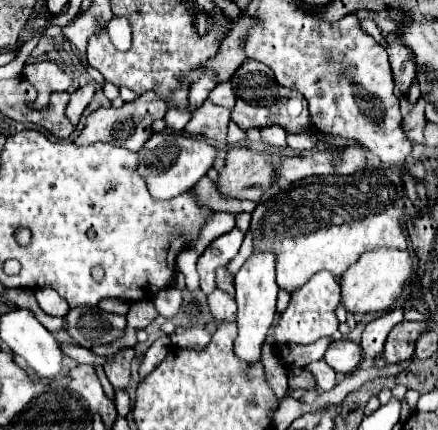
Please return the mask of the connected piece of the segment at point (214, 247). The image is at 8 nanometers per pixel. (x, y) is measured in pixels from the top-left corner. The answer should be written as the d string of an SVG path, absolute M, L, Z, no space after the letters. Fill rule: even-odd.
M235 227L231 233L225 233L217 241L213 241L205 253L197 261L197 273L201 277L201 291L205 295L213 293L217 289L215 283L215 271L223 265L227 265L237 253L243 243L243 233Z

